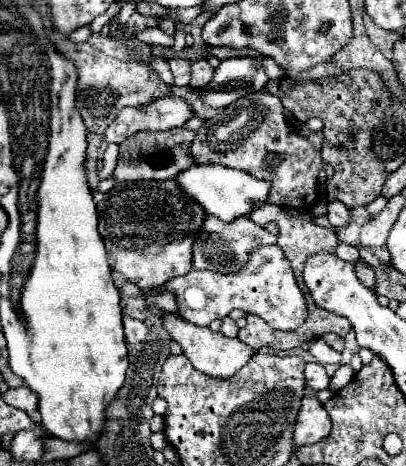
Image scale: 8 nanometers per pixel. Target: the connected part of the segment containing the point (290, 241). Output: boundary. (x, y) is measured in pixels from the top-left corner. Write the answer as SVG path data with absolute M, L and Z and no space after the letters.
M258 205L250 219L256 223L274 221L280 229L278 247L284 251L286 259L292 265L296 283L302 287L302 261L318 253L318 235L336 235L332 229L314 225L308 215L294 215L294 209L278 205Z

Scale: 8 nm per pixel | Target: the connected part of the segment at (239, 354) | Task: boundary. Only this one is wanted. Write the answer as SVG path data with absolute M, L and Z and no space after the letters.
M166 315L164 319L164 325L166 325L166 331L172 335L174 341L178 341L182 345L182 351L184 355L190 359L190 363L210 375L210 377L216 377L216 379L226 379L226 377L232 377L236 375L236 371L240 367L244 367L250 357L254 355L254 349L250 349L248 345L244 345L240 339L228 339L228 337L222 337L222 333L214 333L210 331L208 327L202 329L198 325L190 325L190 321L182 319L182 317L176 317L176 315Z

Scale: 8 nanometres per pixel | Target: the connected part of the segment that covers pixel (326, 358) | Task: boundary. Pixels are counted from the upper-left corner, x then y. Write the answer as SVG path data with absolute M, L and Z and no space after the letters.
M318 339L316 341L310 341L310 349L308 351L322 365L326 365L326 363L340 363L340 353L334 351L334 349L330 349L324 341L318 341Z

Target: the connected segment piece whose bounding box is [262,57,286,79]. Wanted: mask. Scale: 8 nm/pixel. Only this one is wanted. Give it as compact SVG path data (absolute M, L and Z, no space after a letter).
M270 57L262 59L262 63L264 63L264 67L266 67L266 75L268 75L270 79L284 79L284 77L286 77L286 71L282 71Z

